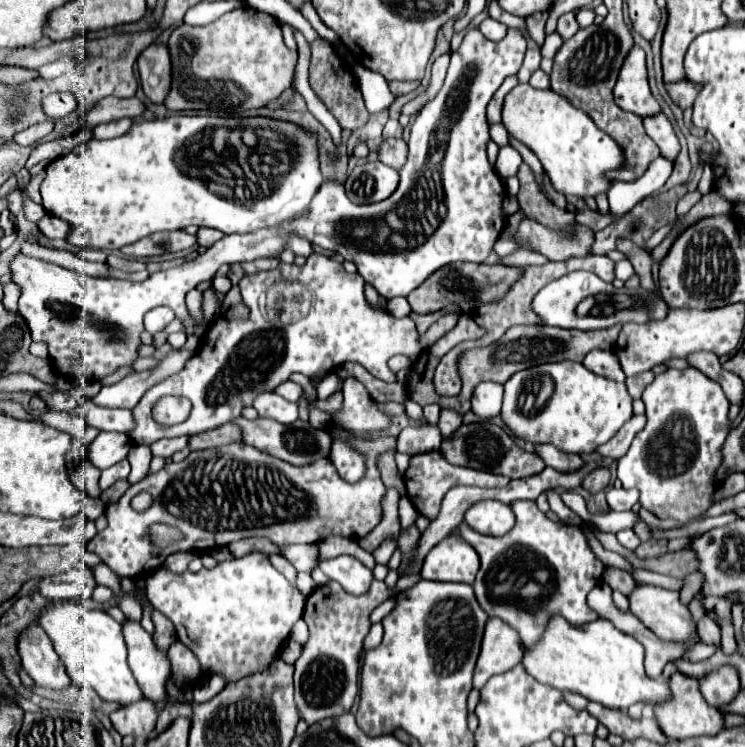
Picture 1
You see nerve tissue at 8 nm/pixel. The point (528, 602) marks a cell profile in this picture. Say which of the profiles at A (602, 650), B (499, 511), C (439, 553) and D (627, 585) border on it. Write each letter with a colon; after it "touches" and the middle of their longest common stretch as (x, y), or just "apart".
A: touches (565, 620)
B: touches (493, 535)
C: touches (474, 549)
D: touches (602, 574)

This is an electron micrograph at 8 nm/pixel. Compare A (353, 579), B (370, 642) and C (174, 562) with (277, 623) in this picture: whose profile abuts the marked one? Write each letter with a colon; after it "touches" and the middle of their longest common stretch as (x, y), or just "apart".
A: apart
B: apart
C: touches (174, 571)

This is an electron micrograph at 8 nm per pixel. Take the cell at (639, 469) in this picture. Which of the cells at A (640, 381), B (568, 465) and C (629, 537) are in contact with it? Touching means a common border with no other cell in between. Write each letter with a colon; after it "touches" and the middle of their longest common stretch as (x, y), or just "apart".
A: touches (646, 386)
B: apart
C: apart

